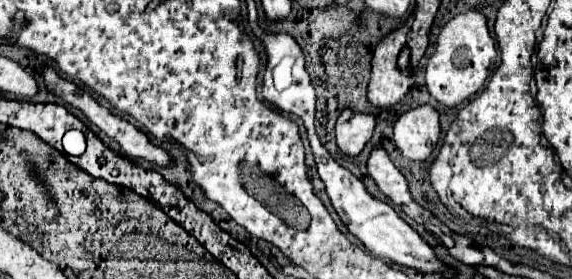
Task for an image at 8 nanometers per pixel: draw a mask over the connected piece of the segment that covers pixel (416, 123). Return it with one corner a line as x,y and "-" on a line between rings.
428,104
402,112
394,124
394,142
408,160
426,160
438,138
440,116

